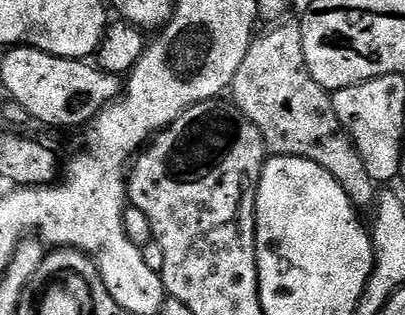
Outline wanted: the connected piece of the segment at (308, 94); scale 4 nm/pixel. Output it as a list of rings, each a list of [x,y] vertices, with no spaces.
[[[278,21],[270,25],[273,27],[266,34],[258,33],[254,37],[247,56],[243,56],[243,64],[239,64],[239,72],[235,72],[231,101],[255,128],[259,128],[270,155],[306,158],[319,164],[319,168],[339,180],[354,206],[372,207],[378,187],[371,176],[367,176],[363,156],[359,156],[353,139],[341,126],[330,91],[323,89],[305,66],[300,21],[289,21]]]

